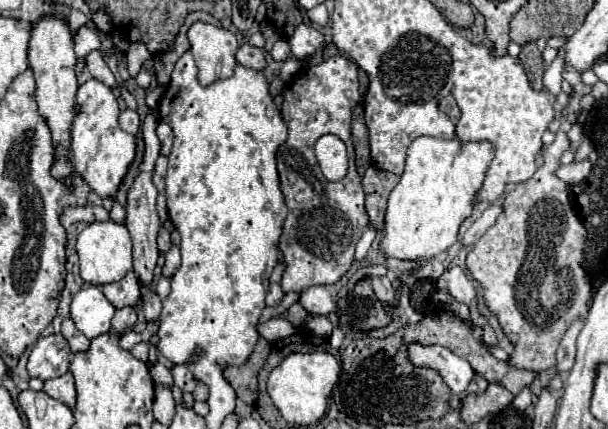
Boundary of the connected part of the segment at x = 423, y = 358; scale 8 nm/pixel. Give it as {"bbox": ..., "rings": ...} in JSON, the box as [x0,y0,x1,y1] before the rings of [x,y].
{"bbox":[408,343,476,393],"rings":[[[414,343],[408,347],[408,355],[410,355],[410,361],[418,367],[438,369],[444,383],[452,389],[452,393],[462,393],[476,375],[476,371],[466,359],[454,355],[452,351],[440,345],[422,347]]]}

